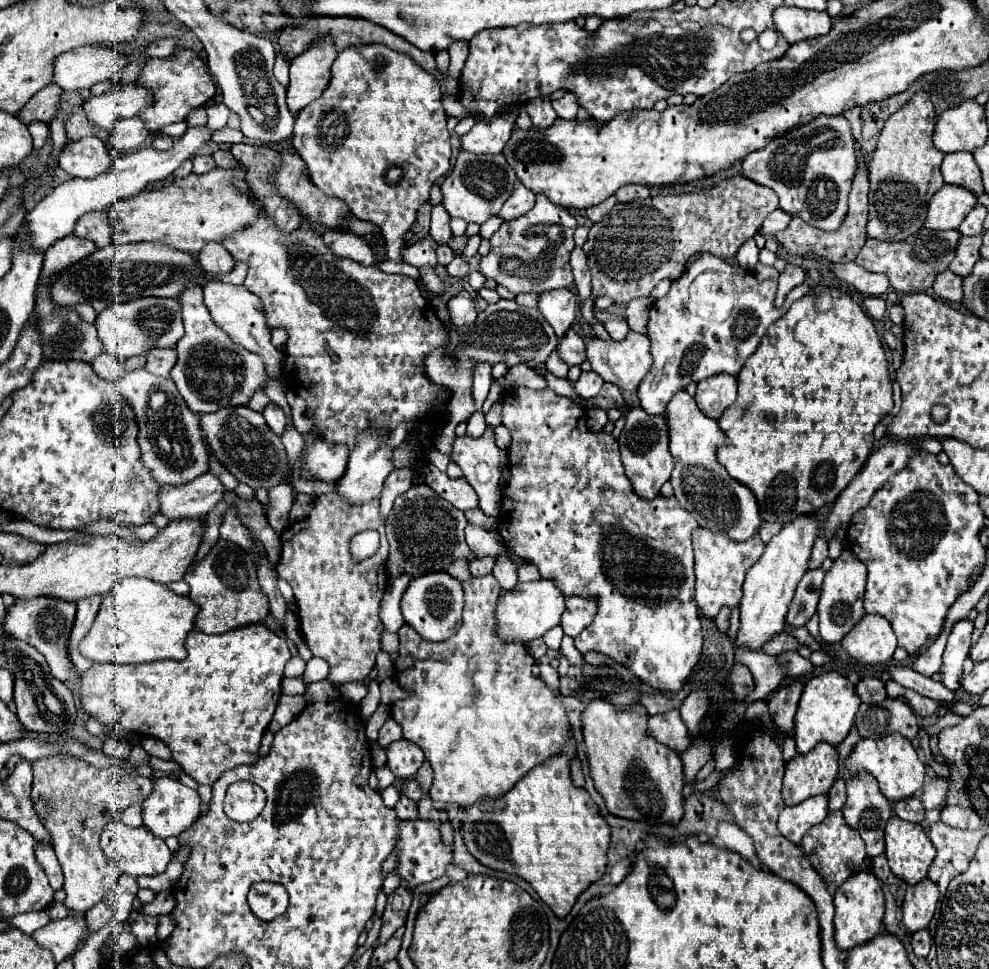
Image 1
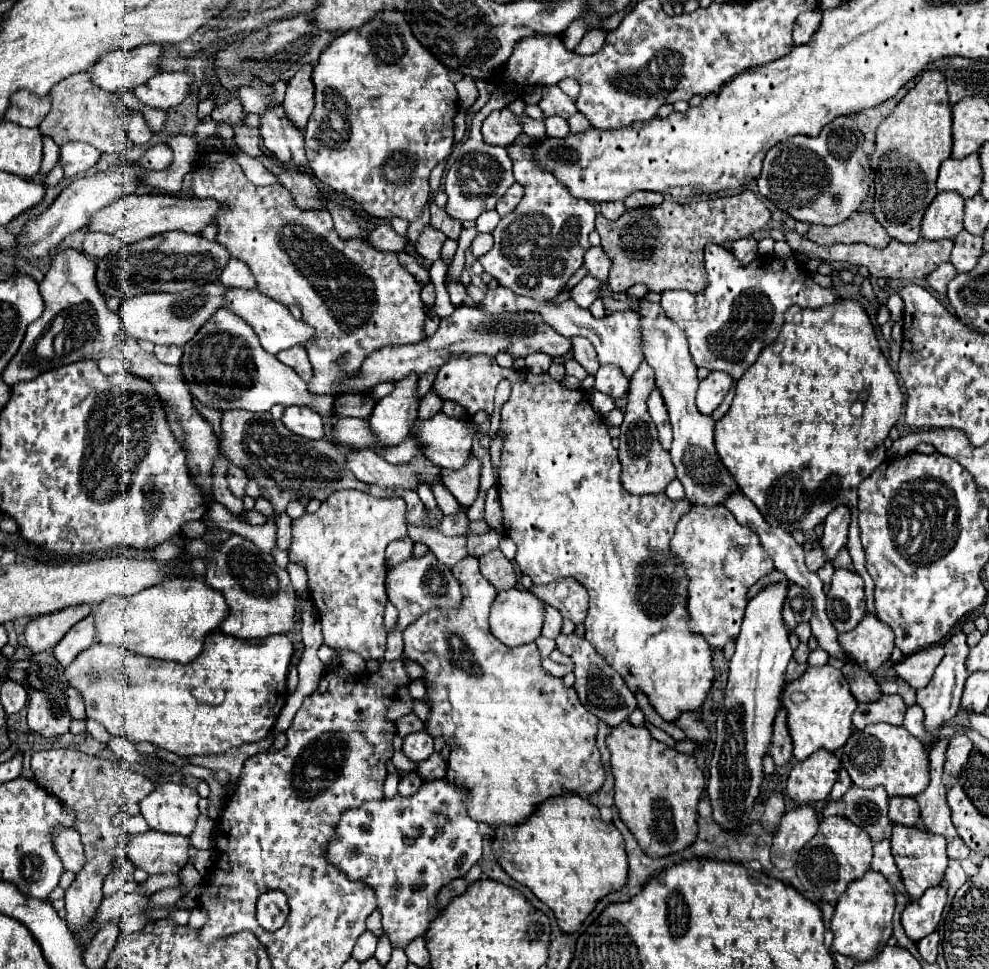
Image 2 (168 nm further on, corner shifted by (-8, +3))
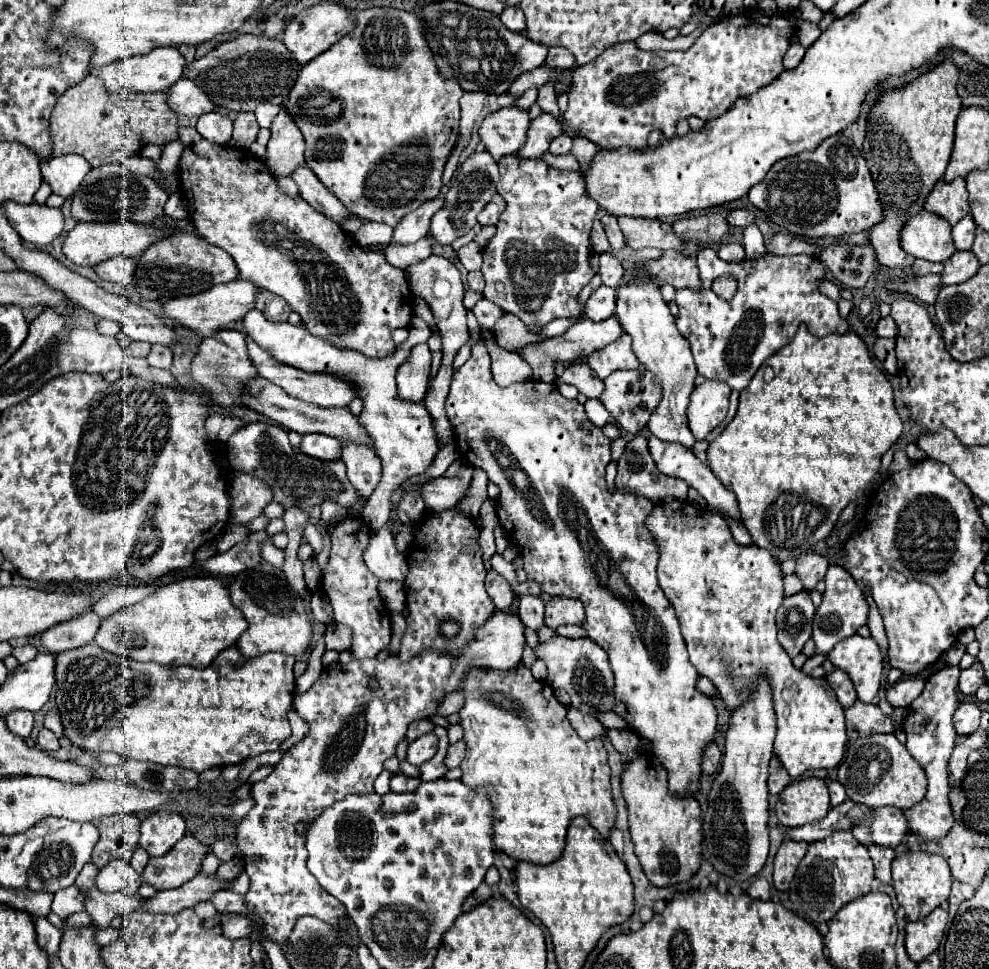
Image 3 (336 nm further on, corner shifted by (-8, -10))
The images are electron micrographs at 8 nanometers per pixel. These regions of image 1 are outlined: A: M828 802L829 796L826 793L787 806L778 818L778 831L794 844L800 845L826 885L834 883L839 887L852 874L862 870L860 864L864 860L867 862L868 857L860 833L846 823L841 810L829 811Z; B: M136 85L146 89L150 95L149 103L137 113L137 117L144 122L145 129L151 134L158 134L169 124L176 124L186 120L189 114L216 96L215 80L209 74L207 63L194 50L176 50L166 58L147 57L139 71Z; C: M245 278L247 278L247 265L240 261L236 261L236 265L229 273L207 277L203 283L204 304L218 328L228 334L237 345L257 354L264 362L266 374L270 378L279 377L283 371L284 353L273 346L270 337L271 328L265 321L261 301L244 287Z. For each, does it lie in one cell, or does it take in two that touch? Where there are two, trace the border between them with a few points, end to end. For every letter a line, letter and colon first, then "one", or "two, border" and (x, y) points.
A: two, border (828, 810), (825, 816), (801, 837), (800, 844)
B: one
C: two, border (214, 277), (228, 282), (242, 285)

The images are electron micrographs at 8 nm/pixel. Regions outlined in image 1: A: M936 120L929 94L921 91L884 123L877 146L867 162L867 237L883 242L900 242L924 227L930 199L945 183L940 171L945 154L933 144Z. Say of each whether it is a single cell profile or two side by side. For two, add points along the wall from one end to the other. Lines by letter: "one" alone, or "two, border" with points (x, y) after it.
A: one

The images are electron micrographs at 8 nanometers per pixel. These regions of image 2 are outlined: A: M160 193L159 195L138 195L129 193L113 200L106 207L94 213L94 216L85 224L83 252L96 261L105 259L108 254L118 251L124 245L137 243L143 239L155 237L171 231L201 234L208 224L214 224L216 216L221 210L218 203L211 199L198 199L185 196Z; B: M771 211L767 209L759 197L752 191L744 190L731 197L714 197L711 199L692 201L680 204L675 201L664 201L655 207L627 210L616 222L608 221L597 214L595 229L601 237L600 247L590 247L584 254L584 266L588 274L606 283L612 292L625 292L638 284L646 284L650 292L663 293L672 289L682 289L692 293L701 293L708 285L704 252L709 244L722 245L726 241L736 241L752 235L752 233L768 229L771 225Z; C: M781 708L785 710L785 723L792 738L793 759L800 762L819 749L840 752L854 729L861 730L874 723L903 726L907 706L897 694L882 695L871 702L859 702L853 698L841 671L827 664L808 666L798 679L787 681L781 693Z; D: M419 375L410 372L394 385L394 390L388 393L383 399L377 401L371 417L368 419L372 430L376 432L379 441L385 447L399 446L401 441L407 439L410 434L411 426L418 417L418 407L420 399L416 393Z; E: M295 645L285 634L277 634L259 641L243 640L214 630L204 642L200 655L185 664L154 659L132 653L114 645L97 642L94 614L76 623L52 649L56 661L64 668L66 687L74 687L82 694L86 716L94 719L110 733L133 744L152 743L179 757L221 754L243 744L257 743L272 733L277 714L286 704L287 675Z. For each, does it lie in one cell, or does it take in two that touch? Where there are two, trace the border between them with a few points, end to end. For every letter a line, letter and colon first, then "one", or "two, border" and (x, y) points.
A: two, border (86, 232), (97, 231), (113, 234), (123, 245)
B: two, border (601, 246), (611, 261), (606, 282)
C: two, border (859, 702), (851, 715), (851, 722), (854, 728)
D: one
E: two, border (96, 642), (94, 641), (85, 647), (65, 668)

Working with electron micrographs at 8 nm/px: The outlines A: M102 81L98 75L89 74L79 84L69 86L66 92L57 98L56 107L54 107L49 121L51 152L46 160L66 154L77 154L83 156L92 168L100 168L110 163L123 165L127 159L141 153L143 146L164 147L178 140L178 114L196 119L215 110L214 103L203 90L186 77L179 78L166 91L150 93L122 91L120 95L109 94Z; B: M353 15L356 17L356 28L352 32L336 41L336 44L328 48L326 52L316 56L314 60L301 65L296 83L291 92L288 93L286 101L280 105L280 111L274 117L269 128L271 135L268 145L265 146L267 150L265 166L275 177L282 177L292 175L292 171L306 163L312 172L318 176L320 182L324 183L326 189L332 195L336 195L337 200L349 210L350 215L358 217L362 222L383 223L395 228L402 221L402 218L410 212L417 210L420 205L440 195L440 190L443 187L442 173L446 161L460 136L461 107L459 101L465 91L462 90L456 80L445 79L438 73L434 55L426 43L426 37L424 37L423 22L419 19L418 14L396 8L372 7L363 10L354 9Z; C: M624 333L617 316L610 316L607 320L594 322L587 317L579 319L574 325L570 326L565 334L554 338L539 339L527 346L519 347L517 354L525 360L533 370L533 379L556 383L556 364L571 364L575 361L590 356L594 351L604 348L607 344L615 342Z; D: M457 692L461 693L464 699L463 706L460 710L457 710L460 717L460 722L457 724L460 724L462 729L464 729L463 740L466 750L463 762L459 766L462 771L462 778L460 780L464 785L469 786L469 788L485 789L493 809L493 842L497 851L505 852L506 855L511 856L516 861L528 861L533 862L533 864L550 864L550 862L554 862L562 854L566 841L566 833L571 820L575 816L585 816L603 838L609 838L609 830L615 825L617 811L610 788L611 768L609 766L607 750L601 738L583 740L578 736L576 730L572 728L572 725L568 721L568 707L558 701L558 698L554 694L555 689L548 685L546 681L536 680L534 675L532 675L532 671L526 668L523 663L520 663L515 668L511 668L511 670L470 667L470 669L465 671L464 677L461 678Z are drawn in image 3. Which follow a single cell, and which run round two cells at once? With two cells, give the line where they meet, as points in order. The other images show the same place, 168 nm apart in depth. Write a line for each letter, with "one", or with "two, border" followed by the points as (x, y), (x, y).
A: two, border (165, 91), (166, 104), (177, 114)
B: two, border (283, 104), (292, 116), (303, 138), (305, 162)
C: one
D: one

